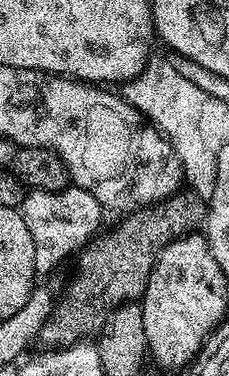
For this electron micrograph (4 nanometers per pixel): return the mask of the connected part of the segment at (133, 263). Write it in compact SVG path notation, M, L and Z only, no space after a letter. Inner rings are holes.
M181 190L123 219L126 221L120 230L108 241L98 245L87 258L82 274L77 278L68 298L61 301L52 320L45 325L40 335L48 343L45 345L67 346L95 337L115 308L139 301L148 285L150 270L158 253L179 236L195 233L199 229L196 227L199 224L201 227L207 221L208 209L209 205L198 198L198 194L191 190Z

